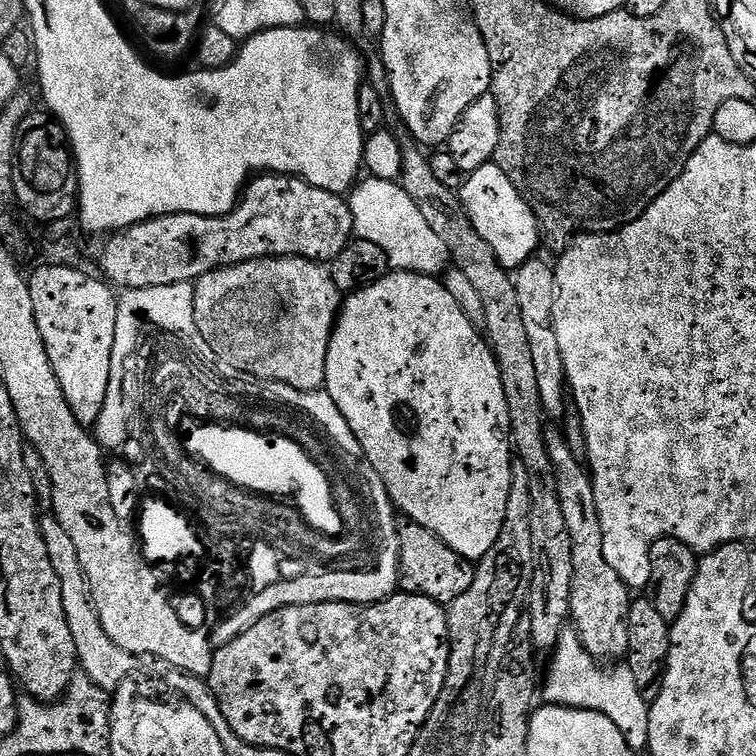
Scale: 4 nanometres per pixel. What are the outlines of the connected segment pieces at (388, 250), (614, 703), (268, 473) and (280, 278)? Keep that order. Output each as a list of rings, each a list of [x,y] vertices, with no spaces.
[[[361,179],[351,189],[347,202],[354,218],[353,233],[361,240],[374,242],[393,269],[439,277],[449,267],[450,257],[446,246],[442,246],[442,238],[430,230],[422,210],[414,206],[414,198],[397,181]]]
[[[566,630],[563,635],[560,636],[559,642],[556,644],[555,648],[552,652],[552,658],[554,658],[554,661],[551,662],[550,668],[548,670],[548,680],[545,682],[543,681],[542,684],[542,698],[543,701],[547,704],[554,704],[554,705],[562,705],[564,708],[574,708],[574,709],[588,709],[592,710],[594,712],[606,714],[608,718],[616,726],[618,726],[619,730],[622,732],[622,736],[626,738],[626,742],[629,746],[631,746],[632,750],[634,752],[642,752],[645,751],[648,747],[649,742],[649,710],[650,710],[650,704],[649,701],[646,701],[644,698],[642,698],[641,691],[638,690],[638,684],[634,679],[634,674],[631,674],[630,668],[627,664],[618,664],[615,665],[613,668],[614,670],[608,670],[605,671],[603,668],[605,668],[599,661],[596,661],[591,654],[587,650],[585,650],[585,647],[582,646],[581,640],[578,638],[576,632],[574,630]]]
[[[186,420],[182,424],[182,434],[188,444],[188,460],[192,462],[202,462],[204,470],[210,474],[214,482],[218,482],[216,474],[228,474],[230,478],[248,484],[248,486],[258,486],[258,488],[268,488],[270,486],[296,486],[300,490],[300,500],[306,516],[320,528],[328,532],[338,530],[338,518],[330,508],[328,502],[328,490],[326,482],[320,476],[318,470],[322,470],[320,462],[306,462],[306,458],[288,442],[282,440],[262,440],[244,432],[222,432],[222,430],[198,430],[192,420]]]
[[[278,256],[275,258],[261,258],[258,260],[251,260],[250,262],[242,262],[241,264],[232,264],[229,268],[219,268],[210,274],[200,277],[195,281],[196,289],[194,290],[194,322],[198,326],[198,334],[202,334],[202,338],[206,338],[206,346],[210,346],[210,350],[214,350],[214,354],[222,361],[228,368],[233,368],[235,372],[243,372],[246,376],[252,376],[256,380],[277,380],[286,386],[294,386],[294,390],[302,390],[303,392],[319,392],[323,389],[324,379],[326,378],[326,350],[330,346],[330,338],[332,337],[332,330],[336,323],[336,318],[342,303],[342,293],[334,286],[334,278],[332,277],[331,267],[327,263],[318,260],[307,260],[301,256]]]

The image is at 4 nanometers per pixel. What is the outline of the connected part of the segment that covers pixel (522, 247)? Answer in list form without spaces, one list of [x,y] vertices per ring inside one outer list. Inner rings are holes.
[[[483,164],[478,170],[467,173],[466,179],[458,189],[460,205],[470,218],[474,230],[494,250],[494,258],[503,268],[515,270],[537,255],[536,247],[540,244],[542,229],[536,220],[532,208],[522,198],[522,194],[502,174],[497,164]]]

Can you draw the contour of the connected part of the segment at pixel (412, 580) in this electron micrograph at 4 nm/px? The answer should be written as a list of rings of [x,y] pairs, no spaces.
[[[401,519],[396,525],[400,543],[400,582],[401,593],[410,596],[425,596],[442,605],[453,604],[470,586],[474,586],[476,564],[462,558],[446,542],[442,542],[426,526],[418,526],[413,520]]]

